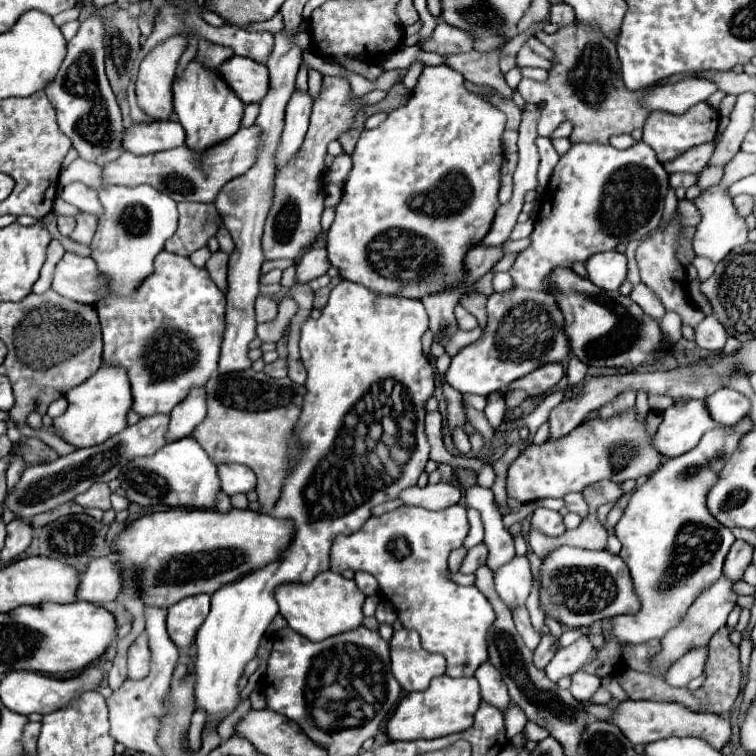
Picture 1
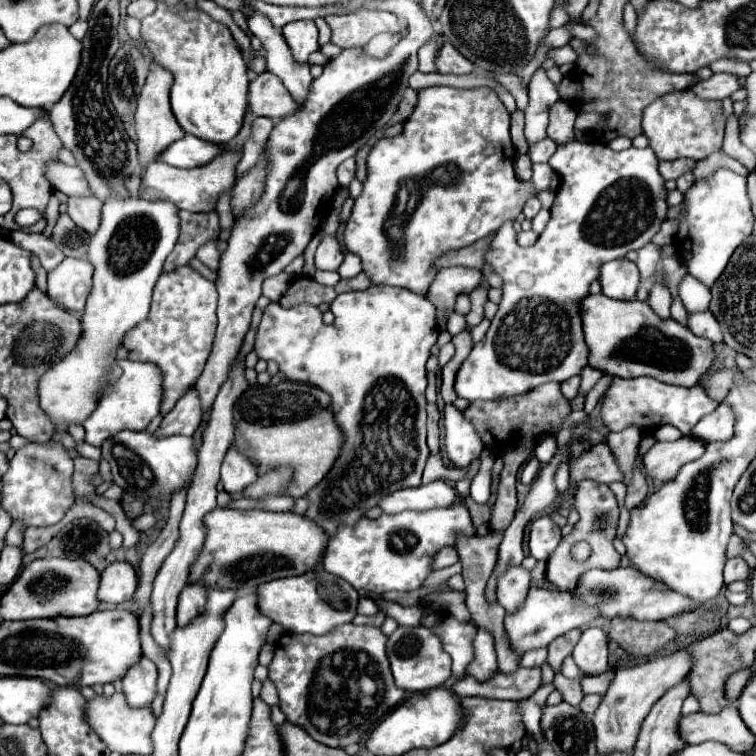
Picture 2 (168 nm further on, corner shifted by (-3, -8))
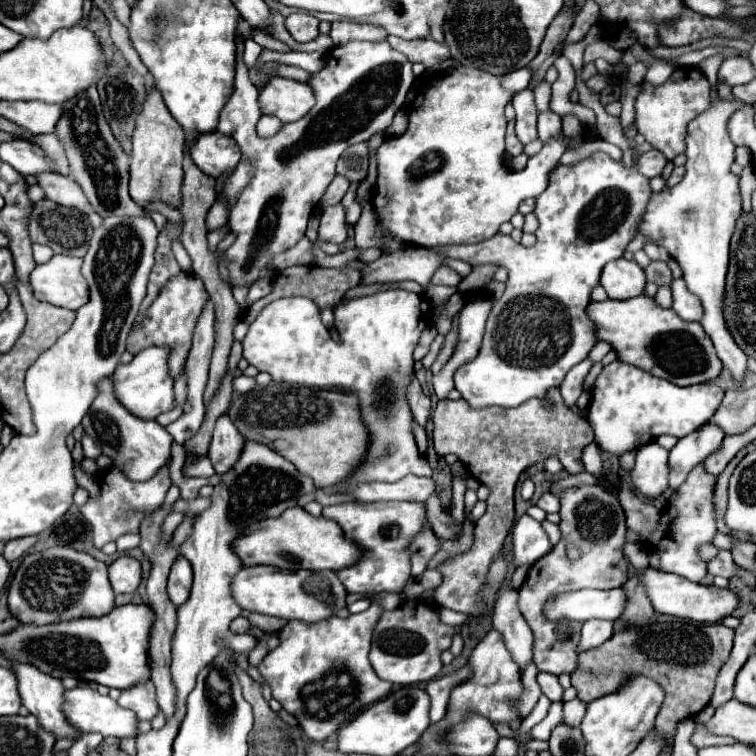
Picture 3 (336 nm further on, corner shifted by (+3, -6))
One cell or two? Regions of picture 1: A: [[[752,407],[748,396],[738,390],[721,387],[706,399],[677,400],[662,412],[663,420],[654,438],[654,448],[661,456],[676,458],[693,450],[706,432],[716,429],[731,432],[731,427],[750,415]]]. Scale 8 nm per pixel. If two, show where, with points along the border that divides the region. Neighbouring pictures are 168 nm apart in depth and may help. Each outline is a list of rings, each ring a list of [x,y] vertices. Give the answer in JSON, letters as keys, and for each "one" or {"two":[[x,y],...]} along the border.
{"A":{"two":[[706,399],[705,406],[708,409],[708,413],[716,421],[730,428]]}}

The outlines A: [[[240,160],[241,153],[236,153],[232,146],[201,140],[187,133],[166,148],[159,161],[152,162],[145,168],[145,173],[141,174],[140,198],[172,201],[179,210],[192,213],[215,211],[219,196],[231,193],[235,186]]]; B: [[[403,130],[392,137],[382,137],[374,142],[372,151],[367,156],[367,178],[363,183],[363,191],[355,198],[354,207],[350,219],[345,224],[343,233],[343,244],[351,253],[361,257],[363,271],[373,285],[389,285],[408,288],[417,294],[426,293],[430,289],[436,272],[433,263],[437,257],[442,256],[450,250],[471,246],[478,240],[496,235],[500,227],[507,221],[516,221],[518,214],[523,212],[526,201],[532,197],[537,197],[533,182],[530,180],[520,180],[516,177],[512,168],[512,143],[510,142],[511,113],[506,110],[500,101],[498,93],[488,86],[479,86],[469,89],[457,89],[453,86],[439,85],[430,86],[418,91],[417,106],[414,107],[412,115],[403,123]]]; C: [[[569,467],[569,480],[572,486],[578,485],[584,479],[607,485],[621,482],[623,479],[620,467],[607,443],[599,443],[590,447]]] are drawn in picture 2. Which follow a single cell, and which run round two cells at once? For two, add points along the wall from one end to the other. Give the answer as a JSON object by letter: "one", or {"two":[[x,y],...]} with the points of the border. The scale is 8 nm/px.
{"A":{"two":[[227,144],[203,165],[185,168],[177,167],[163,160],[159,161]]},"B":"one","C":"one"}

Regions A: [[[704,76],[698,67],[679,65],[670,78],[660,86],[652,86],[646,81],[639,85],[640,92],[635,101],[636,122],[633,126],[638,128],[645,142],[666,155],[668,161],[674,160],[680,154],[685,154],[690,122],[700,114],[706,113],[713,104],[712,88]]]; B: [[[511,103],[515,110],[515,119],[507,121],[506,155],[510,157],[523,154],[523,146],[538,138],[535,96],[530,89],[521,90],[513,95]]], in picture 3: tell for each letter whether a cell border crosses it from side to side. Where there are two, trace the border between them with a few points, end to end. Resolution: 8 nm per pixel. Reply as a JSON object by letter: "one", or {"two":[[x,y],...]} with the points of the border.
{"A":"one","B":{"two":[[515,119],[514,133],[523,145]]}}

